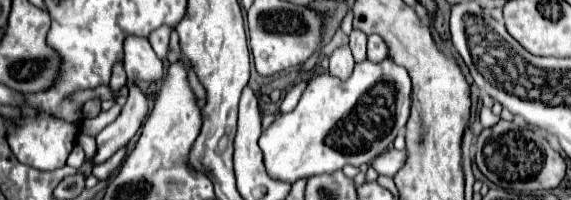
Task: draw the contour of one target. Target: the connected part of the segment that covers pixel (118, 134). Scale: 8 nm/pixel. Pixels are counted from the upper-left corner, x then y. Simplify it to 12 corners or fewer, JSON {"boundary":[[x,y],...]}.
{"boundary":[[130,80],[120,116],[96,136],[92,166],[106,162],[138,134],[150,112]]}

